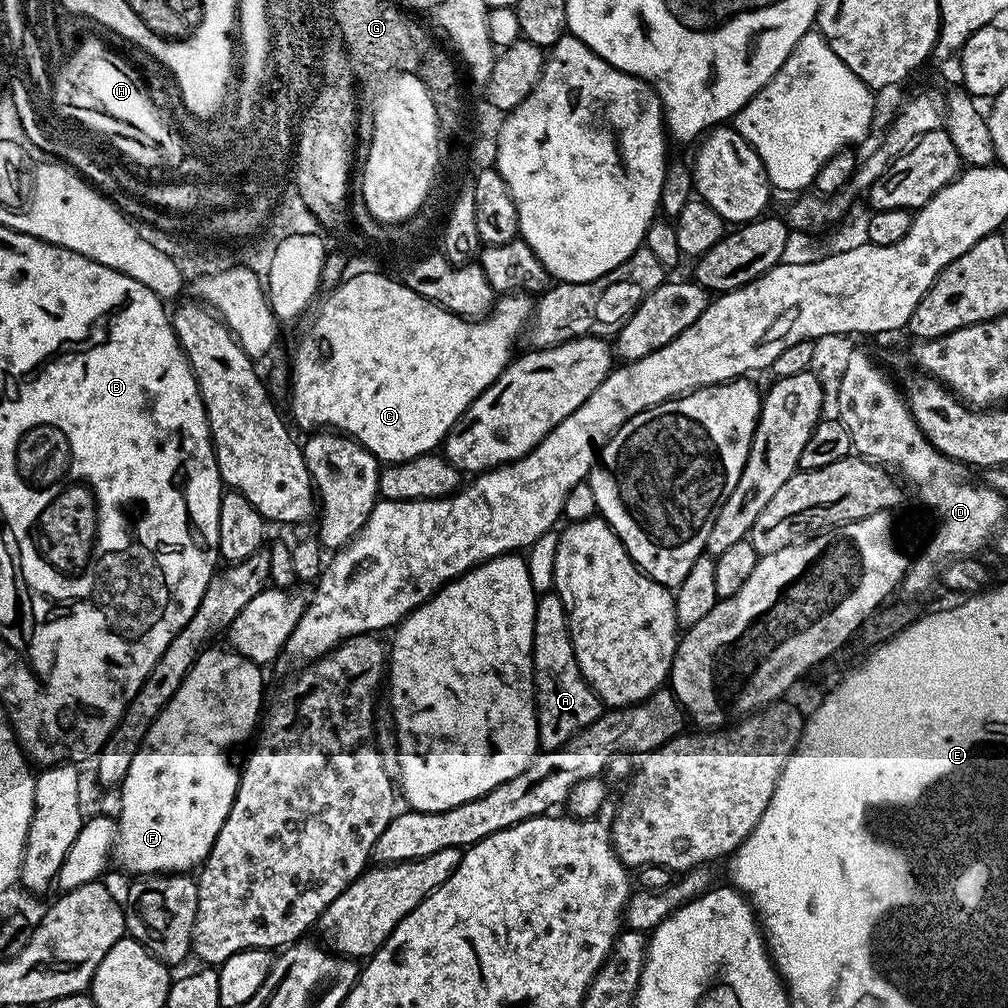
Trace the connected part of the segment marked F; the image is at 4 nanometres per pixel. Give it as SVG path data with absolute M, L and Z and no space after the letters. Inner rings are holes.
M209 646L201 652L194 662L190 674L186 674L182 686L178 686L174 698L170 698L170 702L162 710L162 714L158 714L154 726L150 726L150 730L138 750L138 754L134 754L134 762L130 762L130 770L126 770L124 783L118 789L118 795L120 795L120 816L118 815L116 820L116 844L112 848L112 860L115 867L117 864L122 871L129 872L129 877L139 878L157 874L188 874L193 870L199 869L210 854L210 850L218 838L218 830L222 830L222 822L226 822L226 814L230 814L230 810L234 806L234 798L238 794L238 786L240 785L241 769L237 765L236 768L232 765L232 760L228 757L228 751L235 744L242 743L251 734L252 727L256 724L256 715L259 714L260 703L264 700L264 676L260 673L263 672L261 665L256 664L253 660L239 656L227 647L215 647Z

